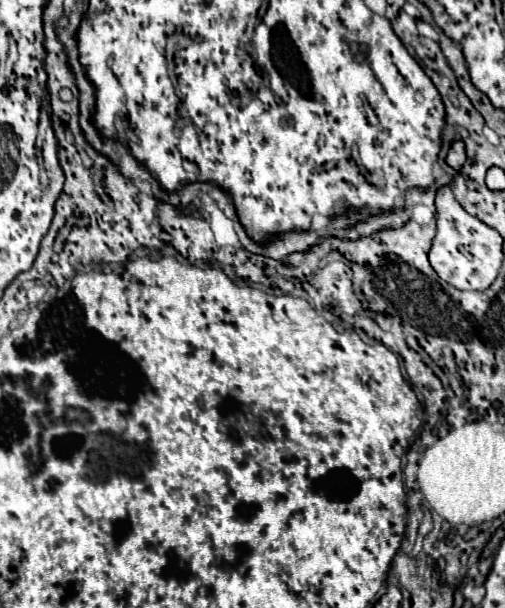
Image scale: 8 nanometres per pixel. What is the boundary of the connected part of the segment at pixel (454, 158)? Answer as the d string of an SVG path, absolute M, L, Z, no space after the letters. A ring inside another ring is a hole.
M454 143L450 153L448 153L448 163L458 169L462 163L464 163L464 145L462 143Z

